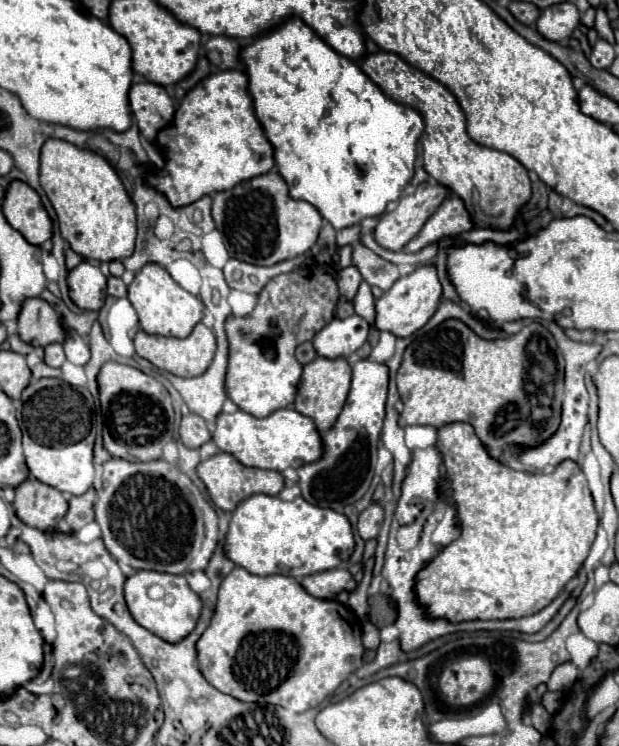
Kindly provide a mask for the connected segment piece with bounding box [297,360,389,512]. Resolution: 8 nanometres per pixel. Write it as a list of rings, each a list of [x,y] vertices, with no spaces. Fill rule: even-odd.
[[[359,360],[353,366],[353,380],[345,406],[337,422],[323,436],[323,456],[297,470],[301,496],[309,504],[343,512],[345,506],[355,504],[367,492],[377,464],[377,444],[385,418],[387,382],[389,374],[385,364]]]

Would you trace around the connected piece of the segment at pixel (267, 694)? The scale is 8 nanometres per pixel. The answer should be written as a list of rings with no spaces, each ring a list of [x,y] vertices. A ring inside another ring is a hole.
[[[241,566],[221,582],[215,612],[207,630],[195,642],[197,666],[205,680],[223,694],[229,694],[241,702],[273,704],[295,712],[305,712],[319,706],[353,670],[363,664],[361,622],[341,602],[319,600],[307,594],[297,578],[271,574],[255,576]],[[243,648],[243,664],[237,662],[237,654]]]

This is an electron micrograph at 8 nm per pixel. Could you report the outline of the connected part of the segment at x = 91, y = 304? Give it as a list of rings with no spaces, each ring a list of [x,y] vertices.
[[[83,260],[77,268],[69,272],[67,284],[69,284],[69,296],[79,308],[95,312],[103,306],[107,278],[101,274],[99,266]]]

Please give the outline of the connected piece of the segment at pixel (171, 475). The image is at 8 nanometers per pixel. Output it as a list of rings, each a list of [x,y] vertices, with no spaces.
[[[121,458],[107,460],[103,464],[103,486],[97,490],[93,510],[105,548],[113,558],[129,564],[135,570],[157,570],[167,574],[205,570],[219,542],[219,522],[215,510],[181,470],[161,458],[153,462],[127,462]]]

